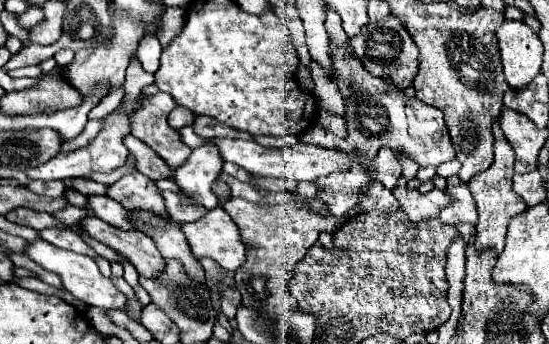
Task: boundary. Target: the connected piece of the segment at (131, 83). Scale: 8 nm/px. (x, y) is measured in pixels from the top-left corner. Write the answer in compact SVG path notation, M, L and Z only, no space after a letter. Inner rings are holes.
M132 61L128 71L126 71L126 81L124 81L124 99L122 99L122 105L130 105L130 113L128 113L128 119L131 121L131 133L138 139L142 139L146 145L150 145L166 163L172 171L176 171L180 165L186 163L188 155L190 155L190 149L180 143L178 139L178 131L170 129L166 119L170 115L170 111L176 107L176 101L172 99L172 95L166 95L166 93L158 93L154 97L140 97L141 89L145 86L151 85L155 82L154 74L142 71L142 65L138 61Z

